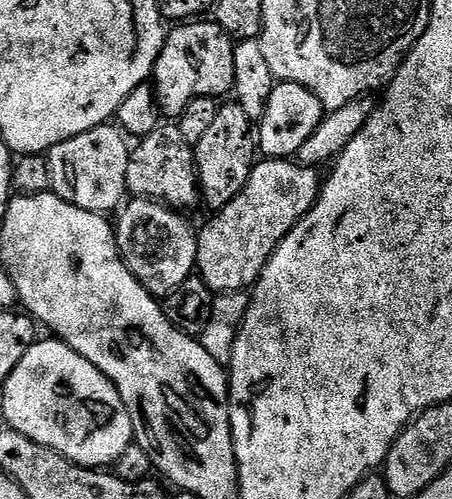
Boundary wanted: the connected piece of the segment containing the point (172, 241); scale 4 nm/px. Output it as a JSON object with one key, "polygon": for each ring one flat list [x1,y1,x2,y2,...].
{"polygon":[[132,198,119,211,120,223,115,223,116,246,126,268,142,283,152,297,163,300,188,278,193,277,198,256,197,231,181,211,152,202,148,198]]}

